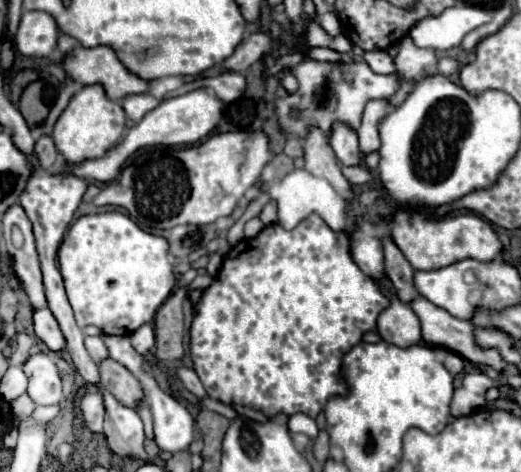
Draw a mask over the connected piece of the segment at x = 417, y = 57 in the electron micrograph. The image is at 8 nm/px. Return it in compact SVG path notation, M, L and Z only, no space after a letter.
M406 35L400 43L398 55L396 55L396 71L402 77L402 87L398 89L398 93L390 99L392 107L400 105L414 89L414 85L422 79L426 79L428 75L436 75L438 73L438 57L432 49L420 49L414 45L412 37Z

